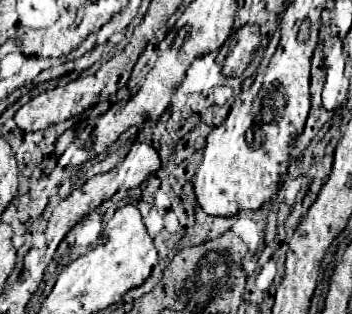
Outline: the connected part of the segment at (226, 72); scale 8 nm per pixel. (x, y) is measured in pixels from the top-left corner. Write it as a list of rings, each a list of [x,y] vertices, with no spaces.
[[[247,24],[235,32],[235,44],[223,62],[223,76],[241,76],[261,44],[259,26]]]

